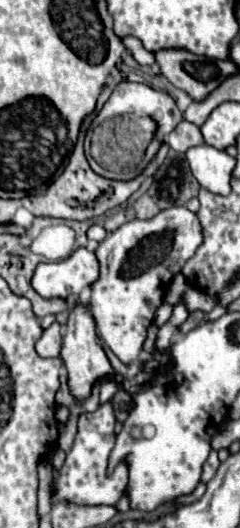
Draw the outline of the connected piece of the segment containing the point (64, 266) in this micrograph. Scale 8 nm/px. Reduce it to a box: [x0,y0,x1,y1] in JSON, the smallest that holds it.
[32,247,98,299]

